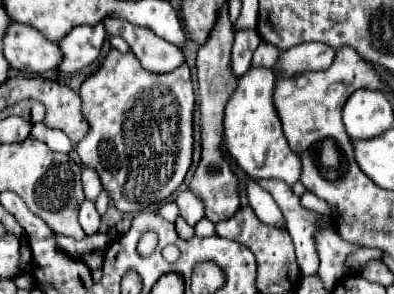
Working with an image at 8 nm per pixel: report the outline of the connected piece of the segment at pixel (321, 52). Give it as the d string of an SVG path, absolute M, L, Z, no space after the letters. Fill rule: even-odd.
M302 43L280 53L274 71L284 75L298 75L302 71L322 71L334 63L336 49L326 43Z

